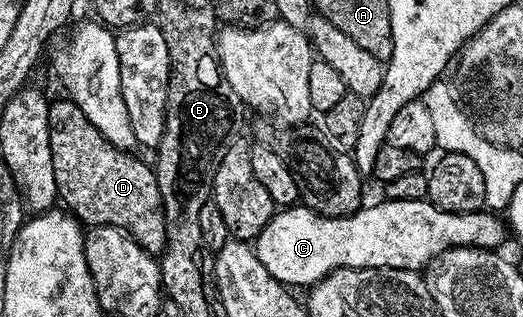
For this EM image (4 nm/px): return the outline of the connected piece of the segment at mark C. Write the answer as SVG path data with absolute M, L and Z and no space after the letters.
M379 200L373 206L361 205L360 209L344 218L327 218L315 214L303 204L281 209L273 213L272 218L262 228L254 240L254 249L258 260L266 264L266 272L283 282L289 288L304 286L311 288L320 282L331 270L342 268L382 268L383 270L423 271L429 262L435 260L442 252L456 246L477 246L483 250L496 250L504 242L506 222L503 217L495 218L484 210L475 210L469 214L455 214L438 208L427 200Z

